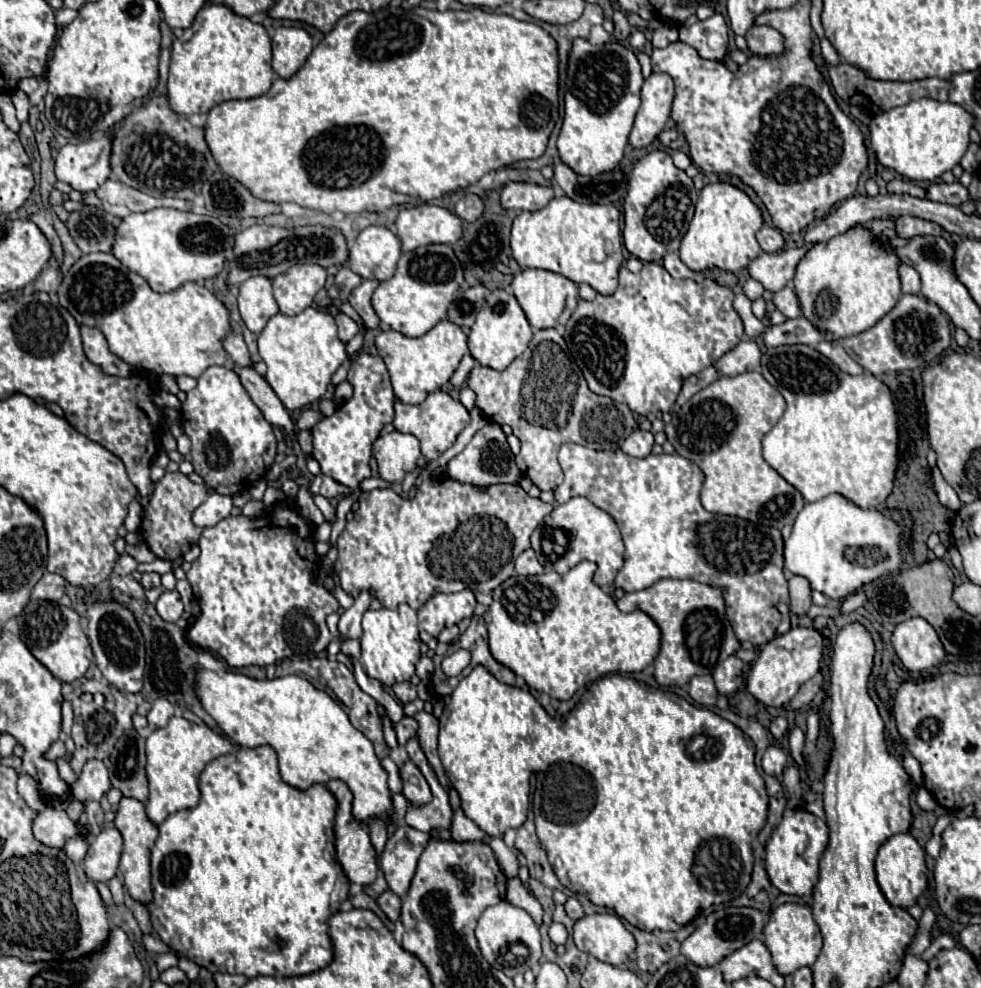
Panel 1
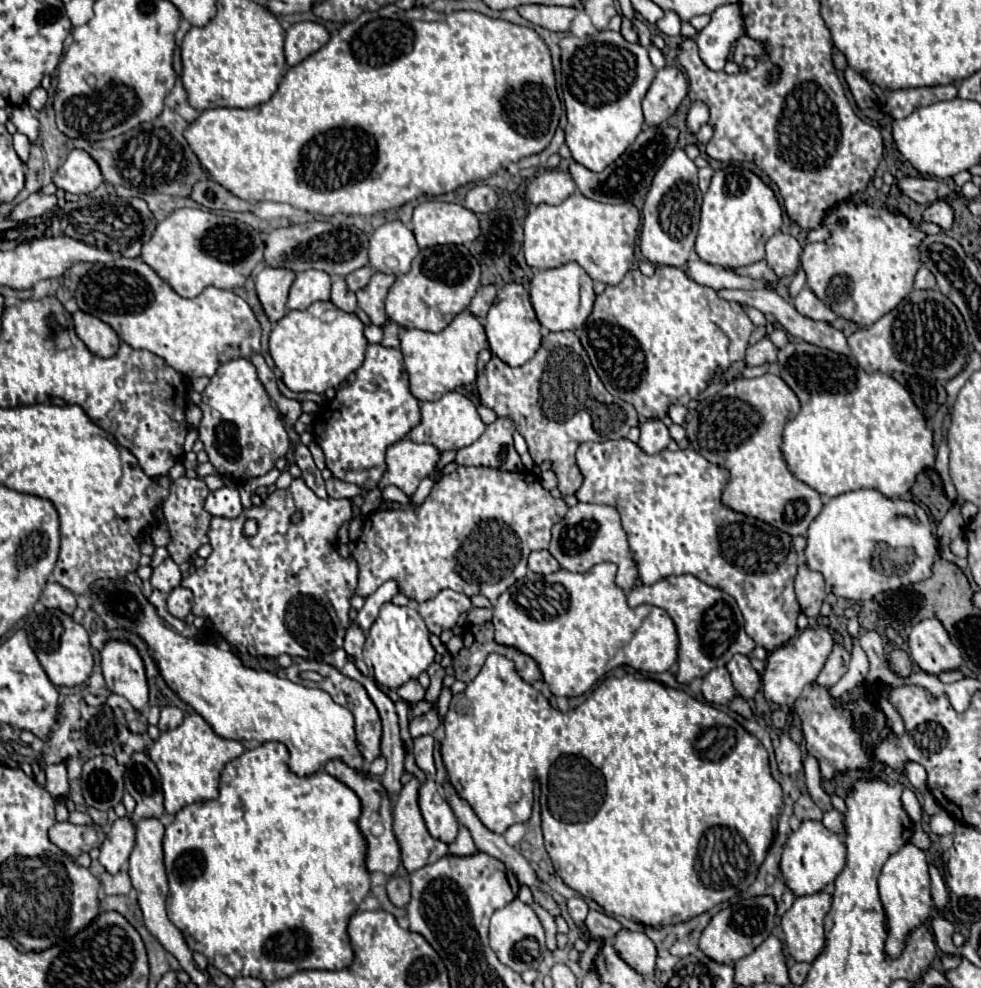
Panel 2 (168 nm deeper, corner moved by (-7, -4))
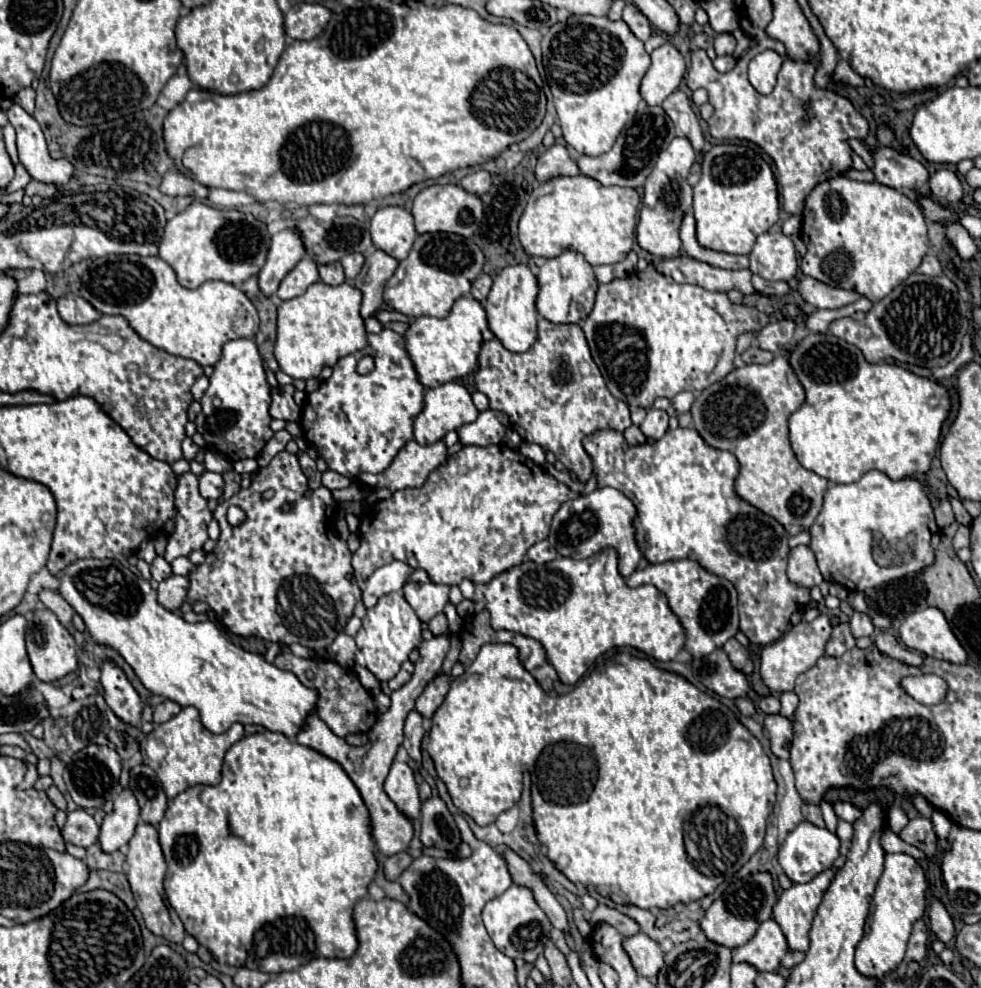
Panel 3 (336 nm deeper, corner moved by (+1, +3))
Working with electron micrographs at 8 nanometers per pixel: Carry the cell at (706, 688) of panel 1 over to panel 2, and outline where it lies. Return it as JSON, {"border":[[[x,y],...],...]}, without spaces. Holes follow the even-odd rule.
{"border":[[[725,667],[713,669],[709,675],[703,677],[703,689],[701,689],[705,701],[717,703],[717,705],[729,705],[733,697],[737,697],[731,677]]]}

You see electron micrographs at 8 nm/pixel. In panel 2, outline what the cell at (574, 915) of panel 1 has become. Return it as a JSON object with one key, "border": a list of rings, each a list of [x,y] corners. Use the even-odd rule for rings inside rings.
{"border":[[[589,911],[587,919],[585,919],[585,927],[597,941],[607,941],[621,929],[621,925],[613,917],[599,913],[599,911]]]}

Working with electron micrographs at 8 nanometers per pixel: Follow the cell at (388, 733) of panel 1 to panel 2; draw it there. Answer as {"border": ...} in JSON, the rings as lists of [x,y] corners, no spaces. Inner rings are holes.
{"border":[[[411,777],[411,781],[407,785],[403,785],[403,791],[399,793],[399,797],[395,801],[395,811],[393,811],[393,833],[395,833],[399,849],[401,849],[401,865],[405,867],[407,873],[413,873],[413,871],[421,869],[423,865],[435,863],[437,859],[441,859],[443,855],[449,853],[447,843],[431,837],[431,833],[427,831],[419,805],[417,805],[417,789],[419,789],[419,779]]]}

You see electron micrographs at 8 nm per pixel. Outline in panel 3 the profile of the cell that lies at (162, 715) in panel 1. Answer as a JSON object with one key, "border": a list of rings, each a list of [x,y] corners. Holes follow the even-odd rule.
{"border":[[[165,700],[163,704],[159,704],[159,706],[155,708],[155,712],[153,712],[153,722],[155,722],[155,724],[167,722],[169,718],[173,718],[173,716],[179,714],[179,712],[181,712],[181,706],[179,706],[177,702],[173,702],[173,700]]]}

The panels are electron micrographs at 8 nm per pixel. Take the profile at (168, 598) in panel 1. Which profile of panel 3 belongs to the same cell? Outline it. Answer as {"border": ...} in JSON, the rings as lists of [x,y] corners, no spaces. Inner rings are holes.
{"border":[[[173,574],[173,576],[169,576],[169,578],[159,582],[159,588],[157,588],[159,596],[157,596],[157,600],[167,610],[179,610],[181,604],[185,602],[187,590],[189,590],[189,578]]]}

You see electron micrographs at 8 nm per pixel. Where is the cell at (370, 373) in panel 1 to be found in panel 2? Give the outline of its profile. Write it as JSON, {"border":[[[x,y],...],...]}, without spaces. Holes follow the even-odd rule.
{"border":[[[369,345],[353,385],[343,387],[313,417],[313,439],[323,449],[327,469],[341,481],[369,491],[385,471],[385,451],[419,423],[419,401],[409,391],[409,379],[399,349]]]}

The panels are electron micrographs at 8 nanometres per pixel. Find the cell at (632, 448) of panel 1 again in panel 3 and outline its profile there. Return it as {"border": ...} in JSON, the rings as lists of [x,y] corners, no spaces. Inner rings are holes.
{"border":[[[649,408],[647,410],[647,416],[641,424],[641,432],[647,436],[647,438],[663,438],[663,434],[667,432],[669,428],[669,416],[665,410],[657,410],[657,408]]]}

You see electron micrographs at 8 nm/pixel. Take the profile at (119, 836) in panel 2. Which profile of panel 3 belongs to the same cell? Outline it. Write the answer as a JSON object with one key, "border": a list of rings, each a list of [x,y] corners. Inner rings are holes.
{"border":[[[123,788],[115,798],[113,810],[105,816],[101,824],[99,844],[105,852],[113,852],[123,848],[131,836],[135,834],[135,826],[139,822],[139,804],[129,788]]]}

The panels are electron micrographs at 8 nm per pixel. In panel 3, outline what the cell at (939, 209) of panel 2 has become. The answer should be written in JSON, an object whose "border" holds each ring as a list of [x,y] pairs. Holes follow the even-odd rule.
{"border":[[[941,168],[937,170],[931,178],[929,178],[929,188],[931,188],[931,194],[939,200],[945,200],[945,202],[951,202],[951,204],[957,204],[963,196],[963,184],[959,180],[959,176],[947,168]]]}

